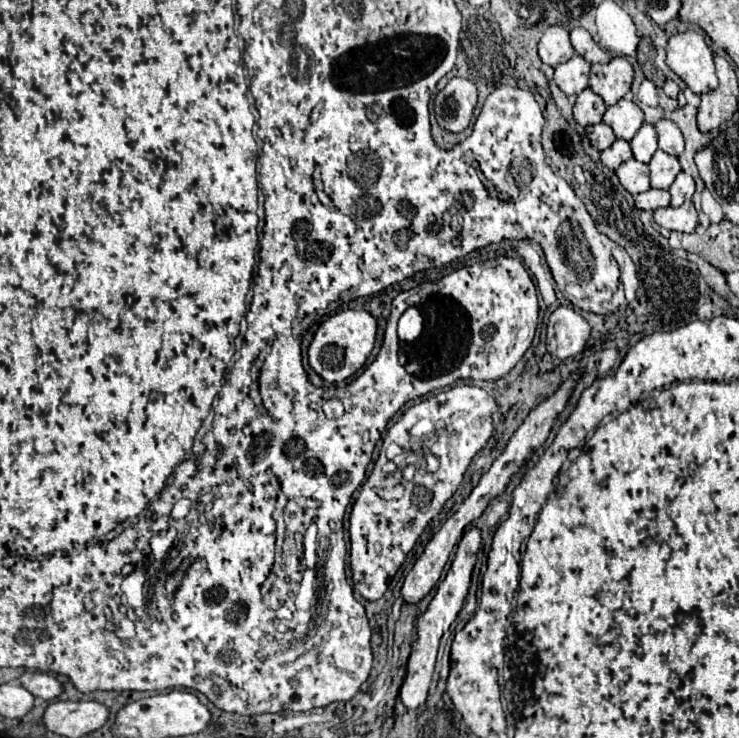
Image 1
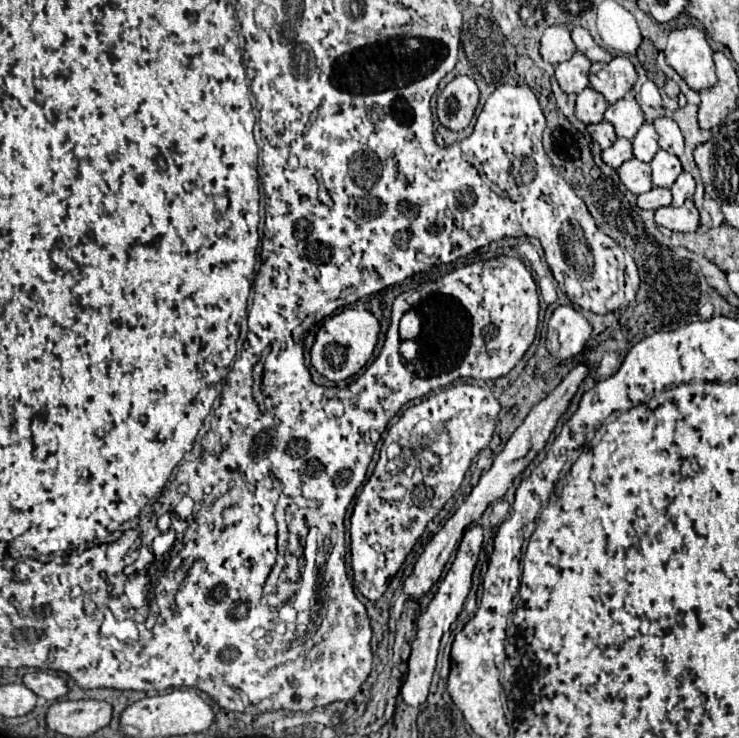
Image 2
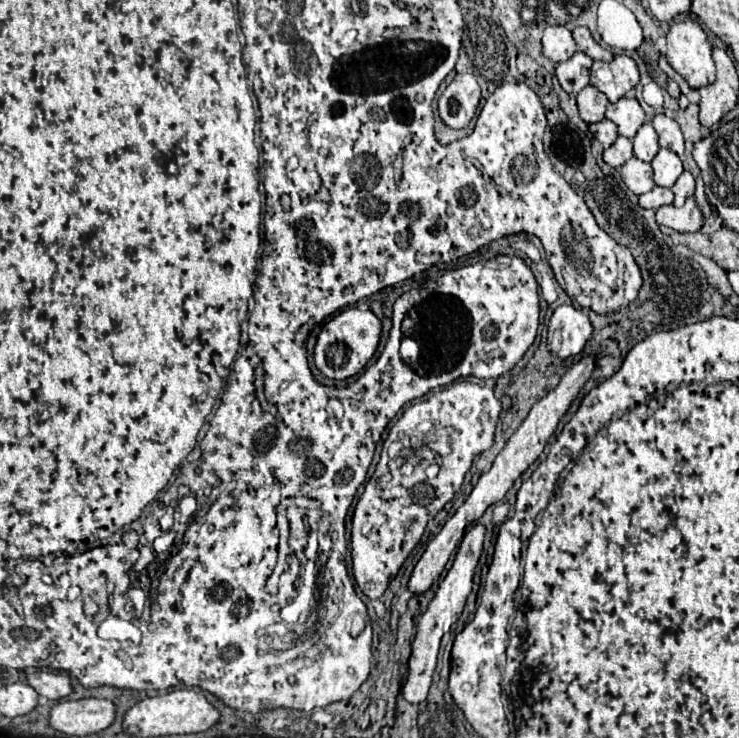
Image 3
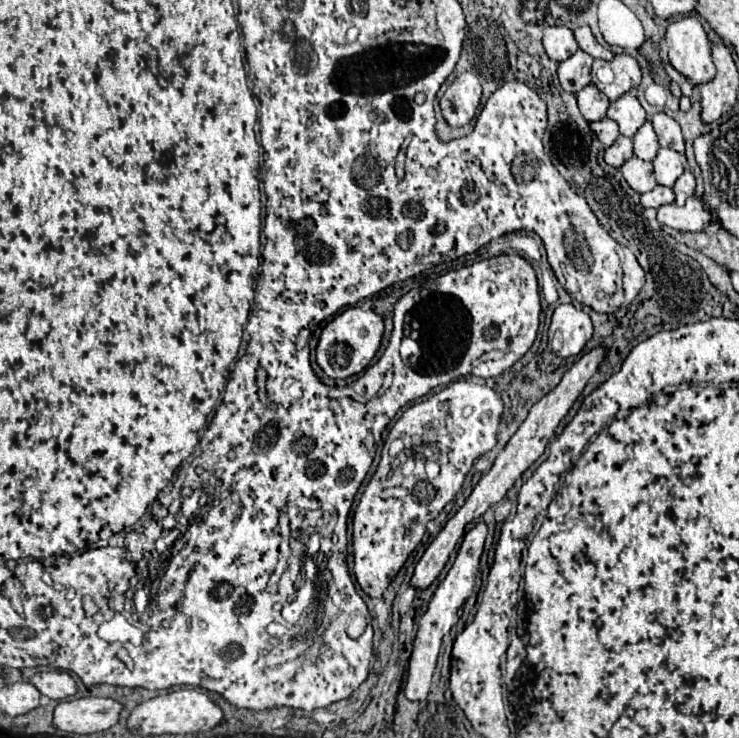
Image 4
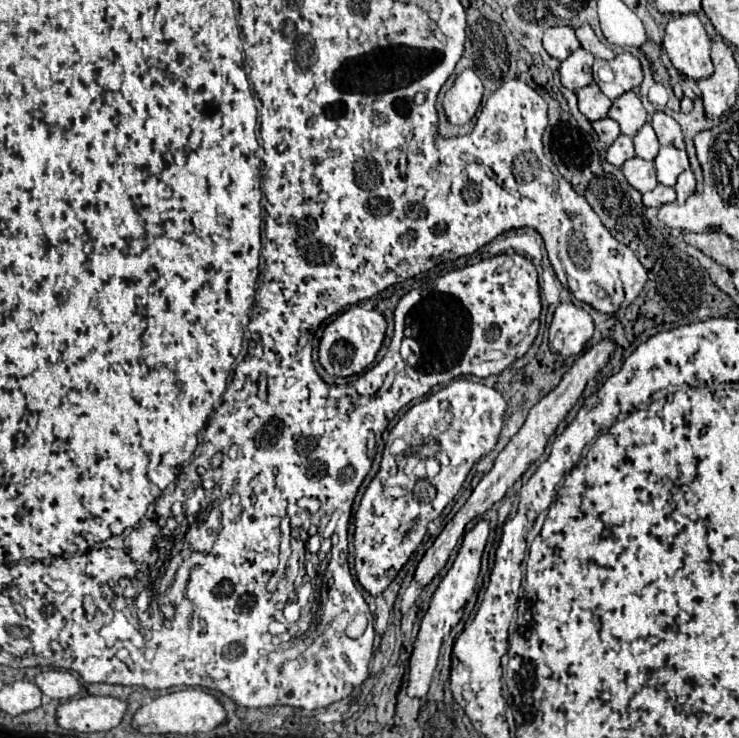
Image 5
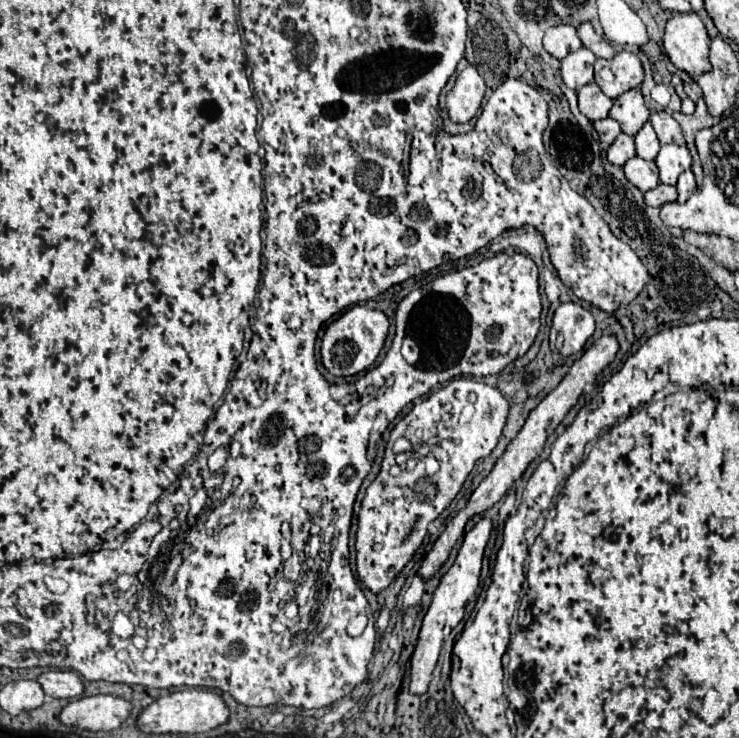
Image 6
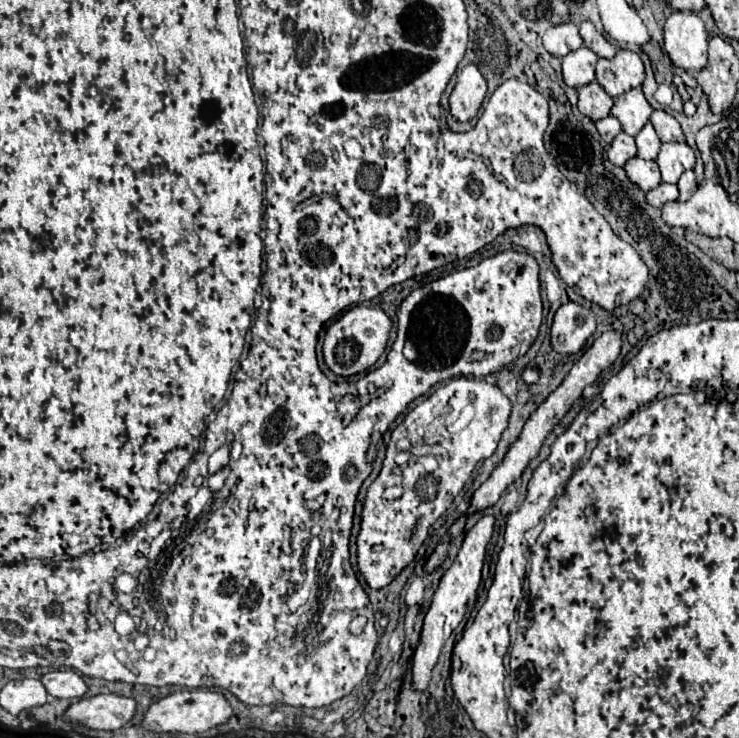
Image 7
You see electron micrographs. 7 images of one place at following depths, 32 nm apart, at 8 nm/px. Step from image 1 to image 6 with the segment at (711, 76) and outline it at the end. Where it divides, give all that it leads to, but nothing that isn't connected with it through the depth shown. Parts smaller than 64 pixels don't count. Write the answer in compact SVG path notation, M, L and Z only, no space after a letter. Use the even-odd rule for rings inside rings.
M674 14L666 22L664 34L664 52L678 70L684 70L688 76L696 78L712 70L708 60L710 38L698 14Z

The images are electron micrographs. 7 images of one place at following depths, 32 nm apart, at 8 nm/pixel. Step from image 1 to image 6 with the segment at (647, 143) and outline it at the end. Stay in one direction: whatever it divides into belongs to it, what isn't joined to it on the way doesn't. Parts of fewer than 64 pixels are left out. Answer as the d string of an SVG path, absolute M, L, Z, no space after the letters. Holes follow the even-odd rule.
M646 122L642 126L642 130L634 136L634 144L636 144L636 156L640 156L644 160L654 160L658 156L660 142L658 142L658 136L650 122Z

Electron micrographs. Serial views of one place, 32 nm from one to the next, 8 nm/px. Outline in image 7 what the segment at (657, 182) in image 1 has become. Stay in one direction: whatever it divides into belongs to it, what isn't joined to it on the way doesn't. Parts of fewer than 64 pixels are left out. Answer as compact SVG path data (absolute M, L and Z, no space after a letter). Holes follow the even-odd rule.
M686 142L662 144L656 162L658 162L660 174L662 174L662 182L676 184L680 174L694 166L694 152Z

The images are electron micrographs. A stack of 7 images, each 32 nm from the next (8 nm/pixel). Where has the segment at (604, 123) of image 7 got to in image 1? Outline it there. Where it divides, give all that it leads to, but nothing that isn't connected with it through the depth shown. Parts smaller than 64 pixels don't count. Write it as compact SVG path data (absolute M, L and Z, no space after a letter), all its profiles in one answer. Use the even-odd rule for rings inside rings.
M604 122L594 124L594 126L588 126L588 128L586 128L586 136L588 136L590 144L592 144L594 148L598 148L598 150L606 150L606 148L612 146L612 142L616 140L612 128L608 128L608 124L604 124Z

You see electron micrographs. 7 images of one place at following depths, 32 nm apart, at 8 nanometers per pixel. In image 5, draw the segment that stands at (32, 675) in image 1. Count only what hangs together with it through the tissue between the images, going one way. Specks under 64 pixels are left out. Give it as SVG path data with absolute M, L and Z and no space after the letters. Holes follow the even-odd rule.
M66 670L38 672L32 678L32 682L42 690L42 694L46 694L54 700L68 700L80 692L80 684L78 684L76 676L72 676Z

